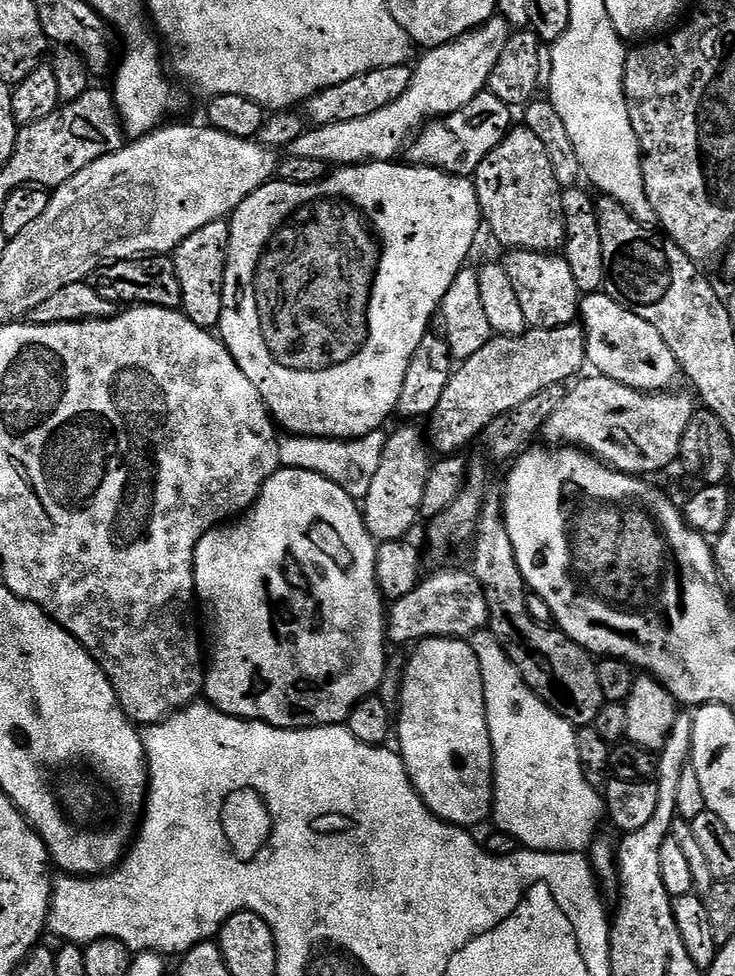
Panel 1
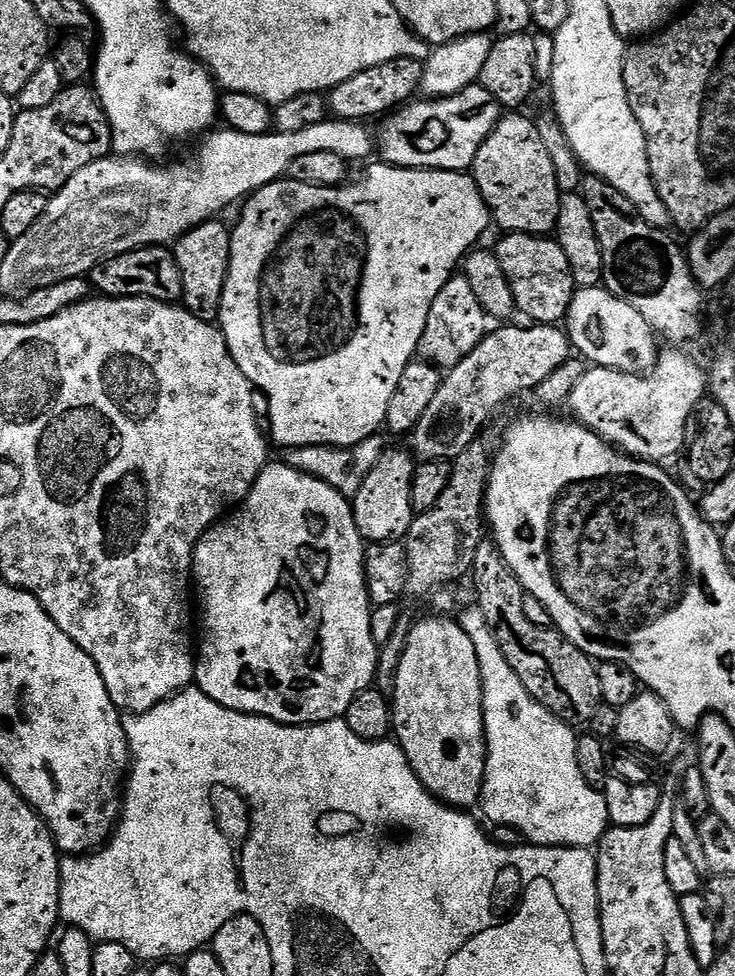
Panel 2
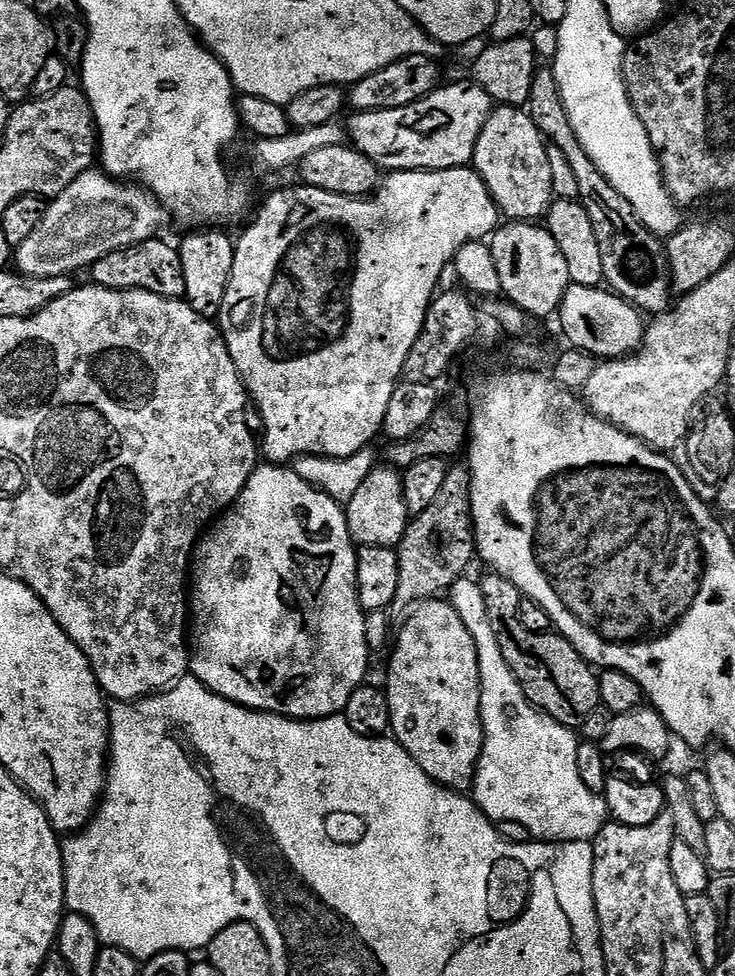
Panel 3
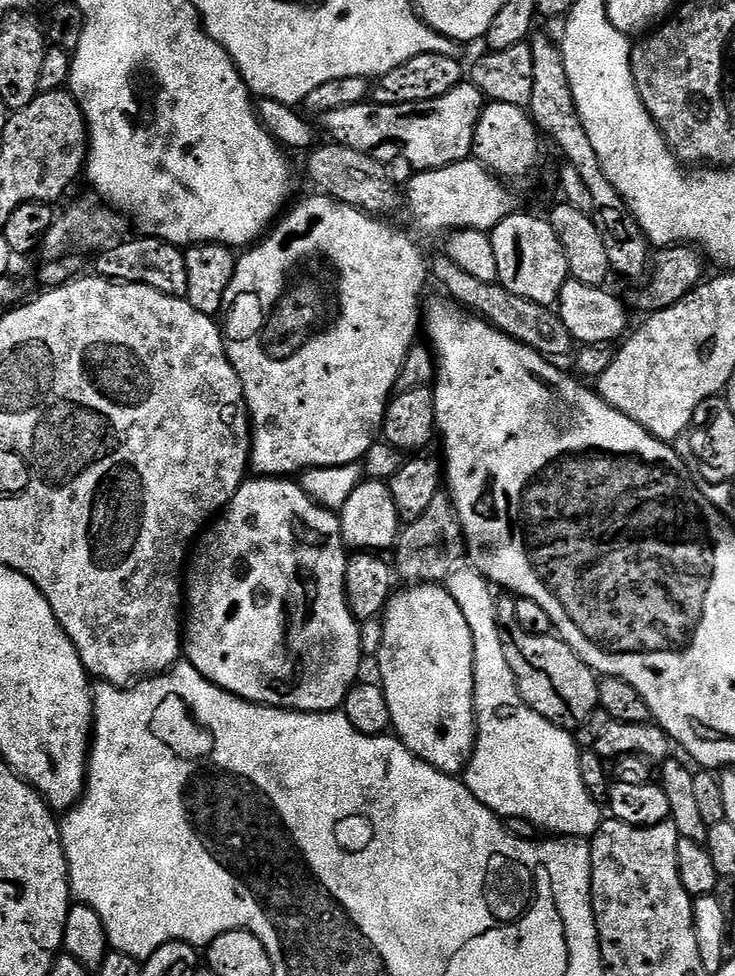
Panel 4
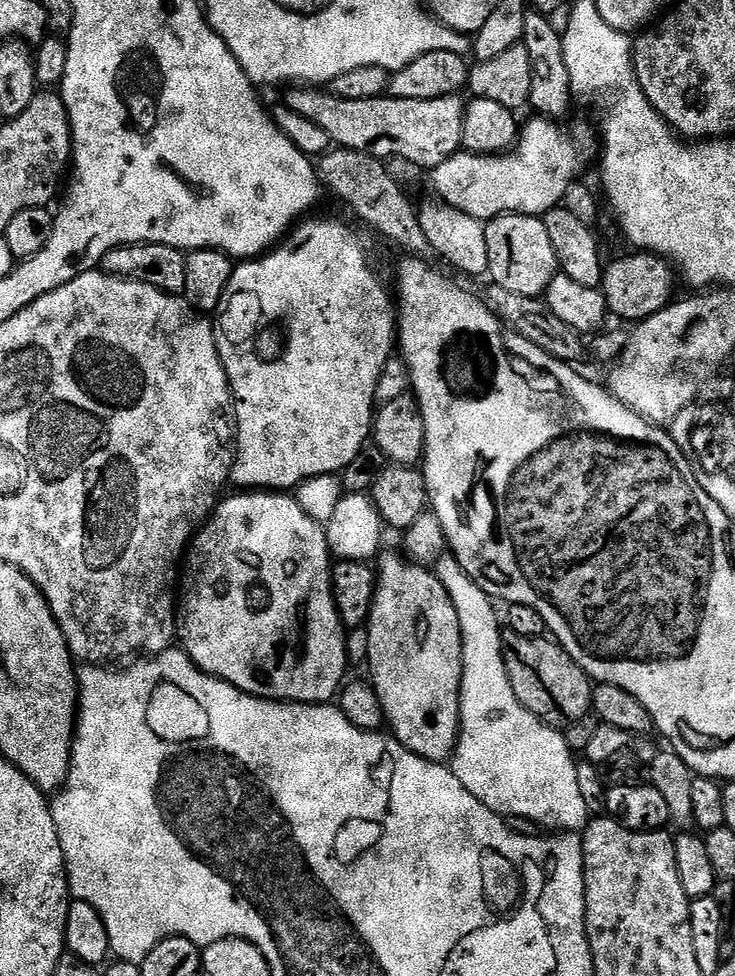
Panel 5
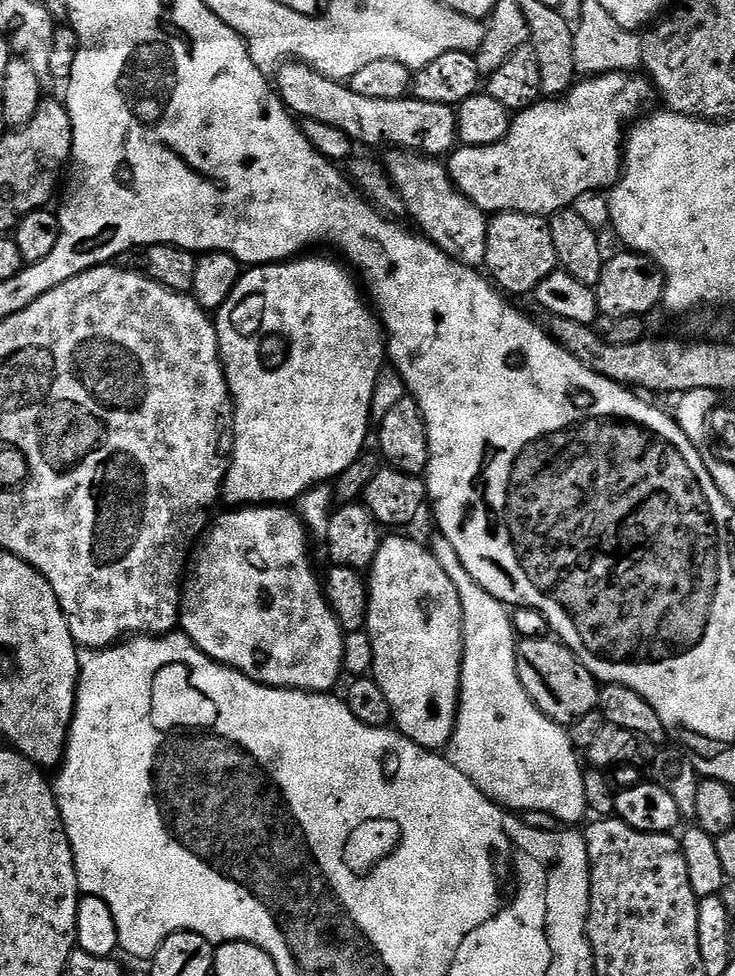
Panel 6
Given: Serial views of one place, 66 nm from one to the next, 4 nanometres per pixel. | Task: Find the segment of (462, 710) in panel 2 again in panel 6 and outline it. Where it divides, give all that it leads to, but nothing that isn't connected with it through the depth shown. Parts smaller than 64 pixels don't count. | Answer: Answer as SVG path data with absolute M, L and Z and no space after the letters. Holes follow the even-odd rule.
M388 534L383 537L372 559L368 581L368 620L366 631L372 643L373 660L370 671L371 679L382 686L382 694L386 694L386 702L390 702L390 710L395 727L401 736L410 738L418 746L432 750L447 749L452 740L452 732L456 728L456 710L460 707L460 663L464 657L464 619L462 618L462 606L458 598L458 590L454 590L454 582L446 578L446 570L438 566L438 558L434 558L431 547L419 544L416 540L407 540L404 534Z

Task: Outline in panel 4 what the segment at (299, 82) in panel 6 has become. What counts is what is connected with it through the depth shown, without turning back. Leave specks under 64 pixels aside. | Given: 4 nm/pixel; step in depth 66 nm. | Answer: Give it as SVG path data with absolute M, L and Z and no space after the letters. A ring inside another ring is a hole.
M465 82L450 90L450 94L442 94L442 98L430 102L398 106L365 102L330 110L322 118L322 124L335 143L350 146L350 150L368 152L370 158L385 166L392 166L395 160L405 160L412 170L431 170L472 156L474 130L485 103L486 97L473 84Z

